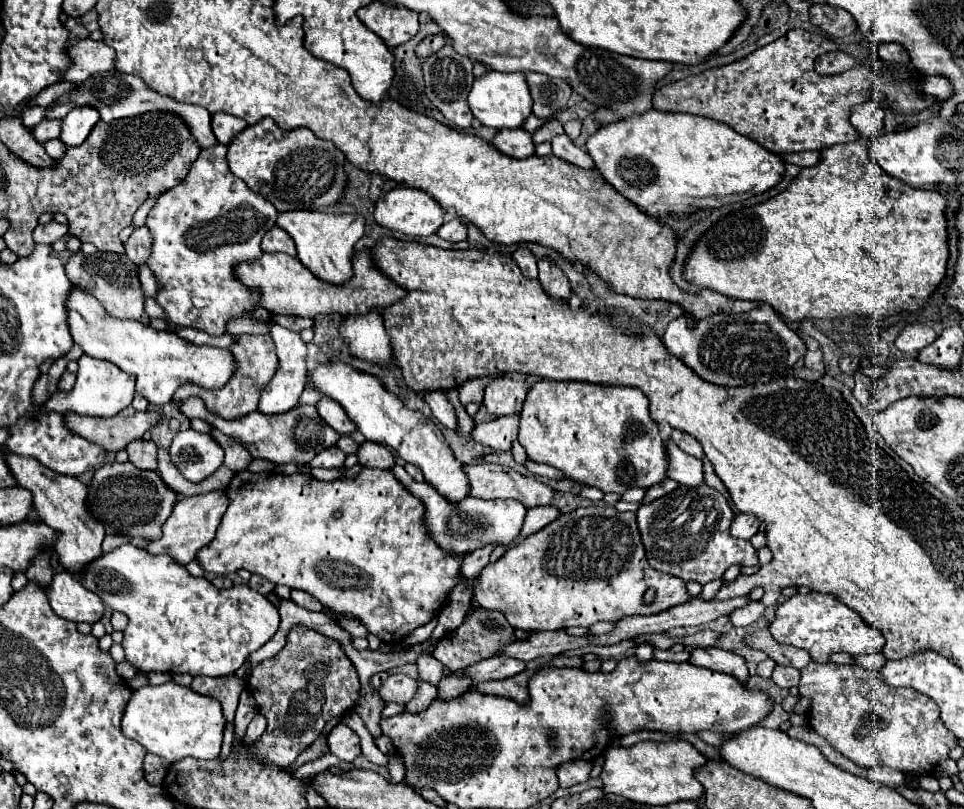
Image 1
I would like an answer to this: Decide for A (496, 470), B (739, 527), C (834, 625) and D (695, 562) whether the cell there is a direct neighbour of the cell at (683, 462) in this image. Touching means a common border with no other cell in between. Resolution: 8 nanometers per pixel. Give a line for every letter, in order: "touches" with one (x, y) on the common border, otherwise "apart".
A: apart
B: apart
C: apart
D: touches (691, 486)

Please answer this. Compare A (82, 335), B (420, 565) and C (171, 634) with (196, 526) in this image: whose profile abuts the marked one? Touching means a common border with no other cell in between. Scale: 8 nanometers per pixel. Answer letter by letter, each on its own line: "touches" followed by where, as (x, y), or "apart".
A: apart
B: touches (219, 524)
C: touches (162, 553)

